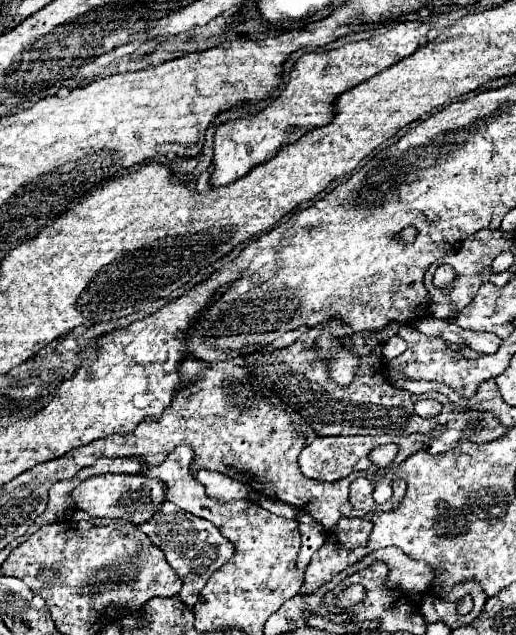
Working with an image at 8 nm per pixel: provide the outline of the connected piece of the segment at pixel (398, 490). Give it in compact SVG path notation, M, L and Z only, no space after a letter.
M393 479L393 497L391 497L391 503L385 503L383 511L393 511L395 507L399 507L399 503L403 501L403 495L405 495L405 483L401 479Z

